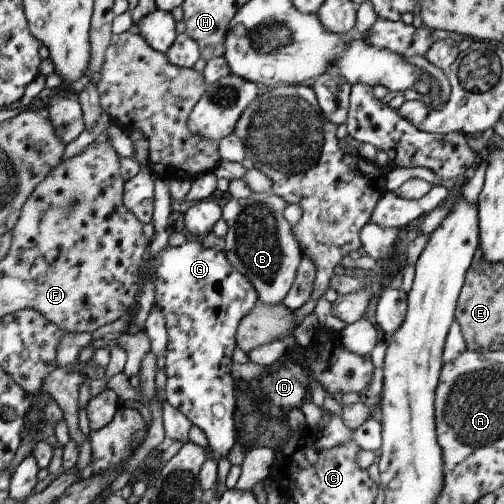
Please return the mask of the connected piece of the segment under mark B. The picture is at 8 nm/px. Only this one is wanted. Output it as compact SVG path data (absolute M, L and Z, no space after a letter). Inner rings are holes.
M251 191L246 197L233 198L221 209L226 224L224 255L231 268L243 275L254 288L257 302L276 305L292 285L302 252L290 224L285 220L287 202L275 193Z

